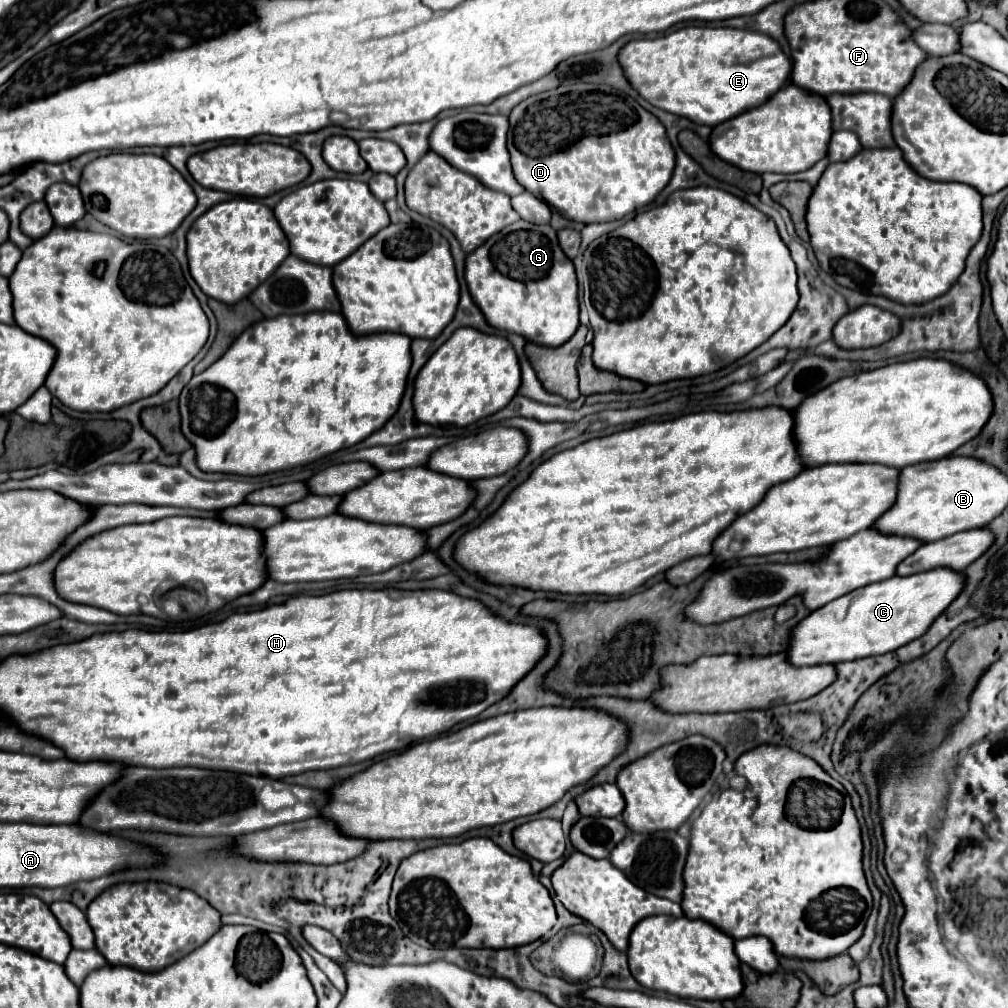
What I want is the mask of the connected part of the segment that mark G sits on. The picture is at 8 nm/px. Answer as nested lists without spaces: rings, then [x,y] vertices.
[[[517,221],[493,235],[467,255],[465,281],[491,327],[517,333],[535,345],[559,347],[579,325],[575,269],[549,225]]]

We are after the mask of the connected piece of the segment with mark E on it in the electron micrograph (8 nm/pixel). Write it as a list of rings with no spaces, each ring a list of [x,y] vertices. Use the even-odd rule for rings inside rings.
[[[683,27],[665,37],[635,39],[619,51],[617,61],[629,85],[651,105],[709,127],[723,123],[753,105],[761,105],[789,81],[791,73],[791,59],[781,53],[779,45],[769,35],[731,27]]]

